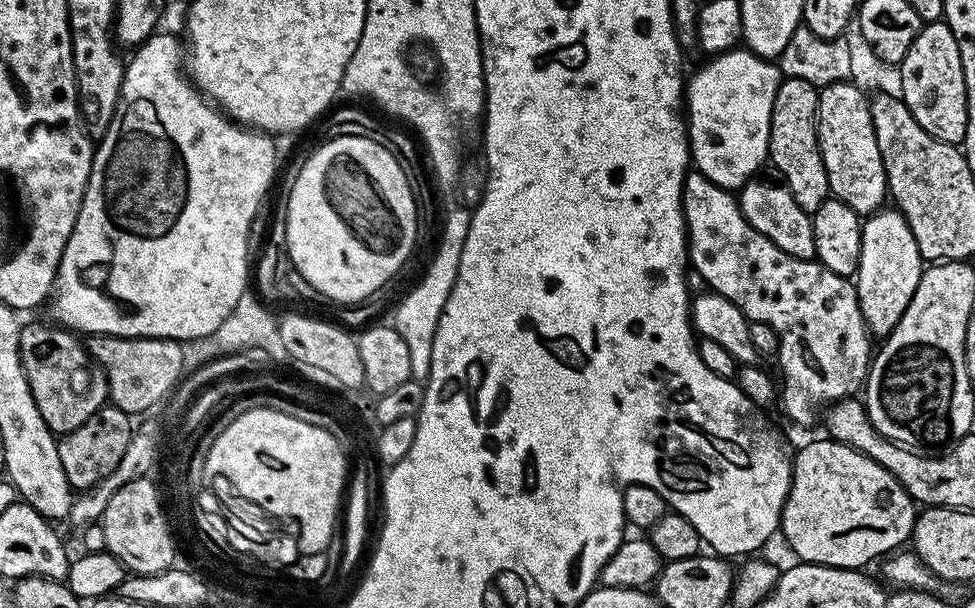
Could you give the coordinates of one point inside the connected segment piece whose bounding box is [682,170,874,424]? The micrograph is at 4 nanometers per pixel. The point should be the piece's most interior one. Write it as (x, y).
(825, 351)

